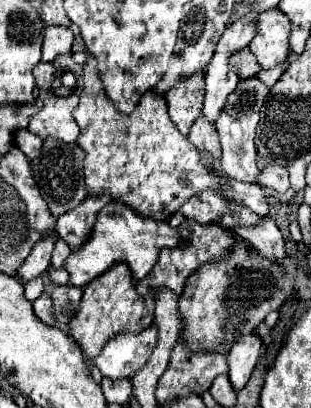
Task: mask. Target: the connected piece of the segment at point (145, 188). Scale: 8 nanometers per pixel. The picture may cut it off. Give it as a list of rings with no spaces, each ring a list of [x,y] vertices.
[[[89,57],[83,65],[83,91],[79,105],[73,109],[73,117],[81,129],[77,145],[85,151],[83,177],[87,181],[89,195],[109,193],[111,199],[129,205],[141,217],[159,221],[169,221],[171,215],[181,209],[183,201],[205,191],[243,203],[255,213],[269,213],[267,197],[259,185],[233,181],[229,177],[213,179],[213,171],[201,165],[199,151],[173,125],[165,99],[155,95],[155,91],[143,95],[131,115],[117,111],[105,97],[97,73],[97,61],[93,57]]]

